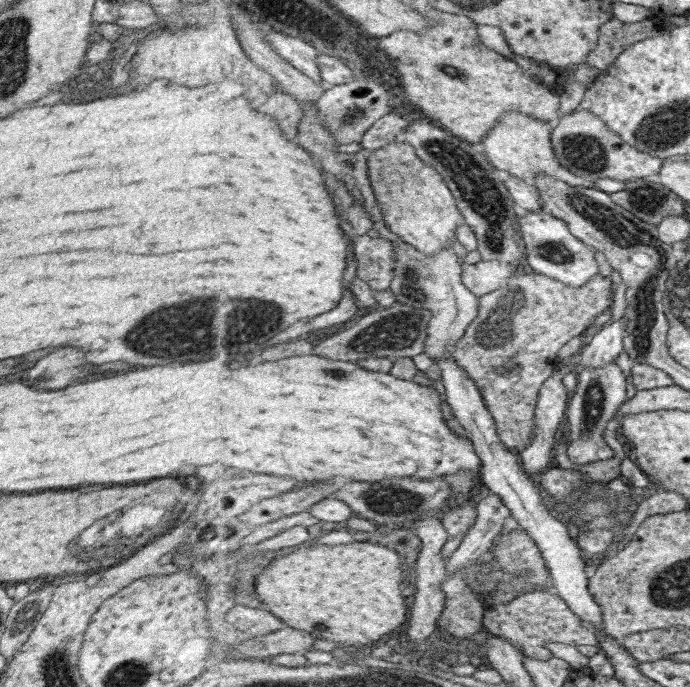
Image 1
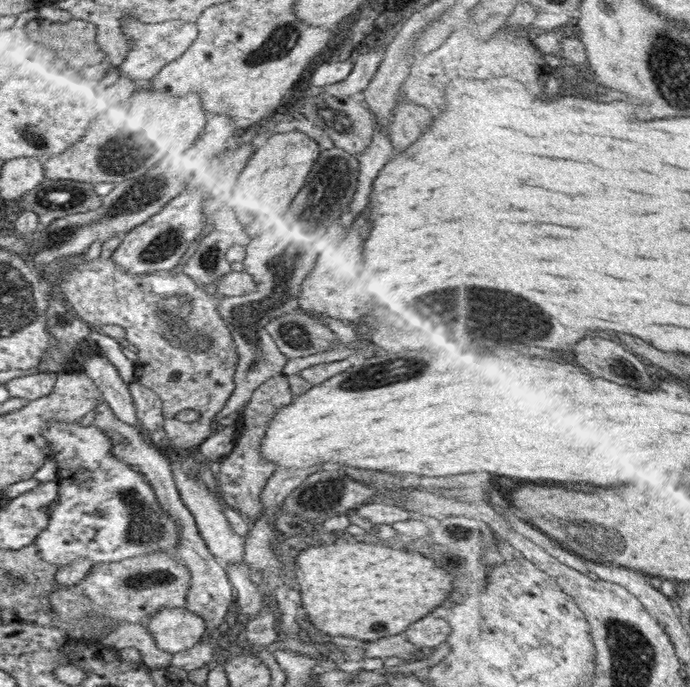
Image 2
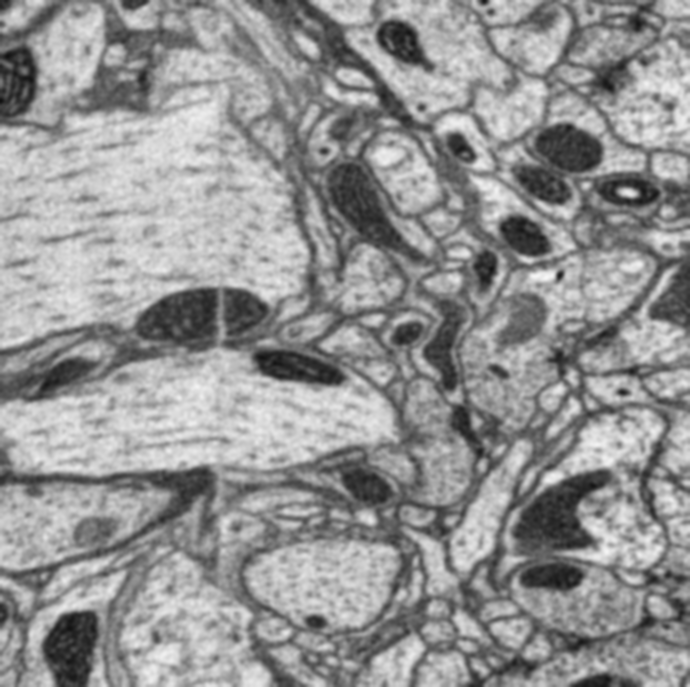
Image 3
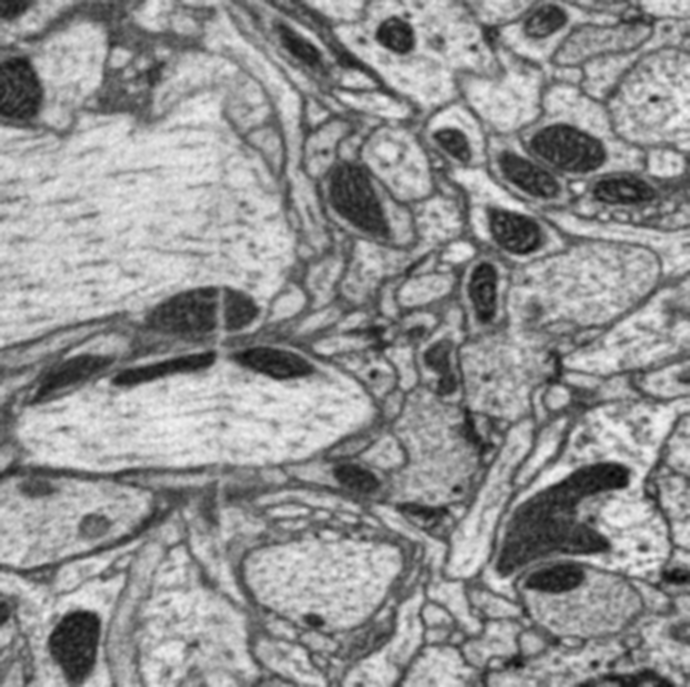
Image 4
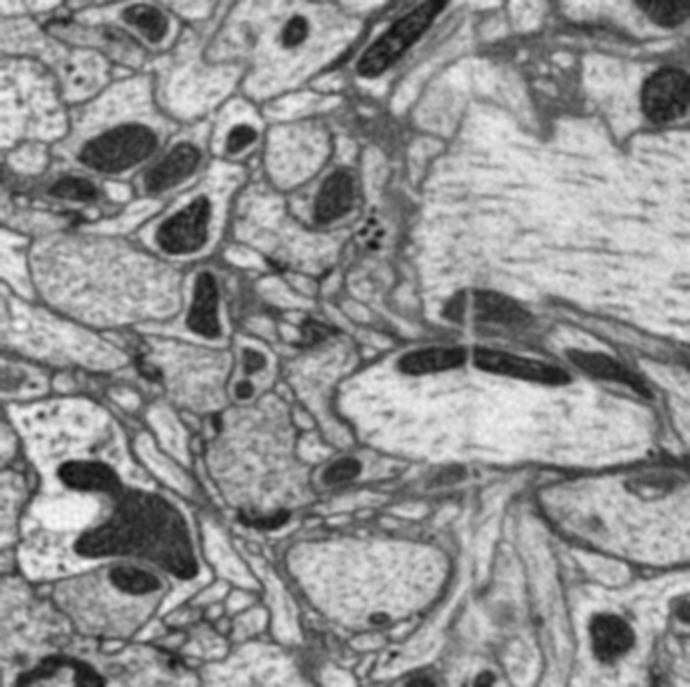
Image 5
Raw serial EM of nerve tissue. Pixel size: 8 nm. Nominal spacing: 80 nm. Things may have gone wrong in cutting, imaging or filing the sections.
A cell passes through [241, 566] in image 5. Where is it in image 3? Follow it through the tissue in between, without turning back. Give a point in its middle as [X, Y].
[475, 539]

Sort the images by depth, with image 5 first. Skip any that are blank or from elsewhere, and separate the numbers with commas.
5, 4, 3, 2, 1

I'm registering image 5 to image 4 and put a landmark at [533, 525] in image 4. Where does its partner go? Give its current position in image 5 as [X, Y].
[156, 525]

